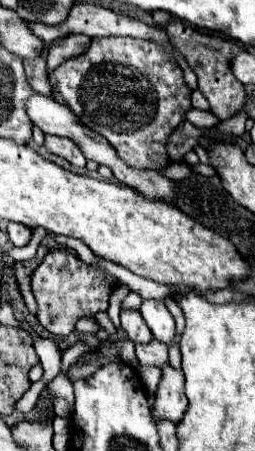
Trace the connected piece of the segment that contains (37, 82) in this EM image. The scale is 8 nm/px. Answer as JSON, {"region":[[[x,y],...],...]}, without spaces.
{"region":[[[42,55],[40,59],[26,59],[24,61],[24,71],[28,77],[28,83],[36,93],[42,93],[46,97],[52,97],[52,87],[46,75],[46,57]]]}

